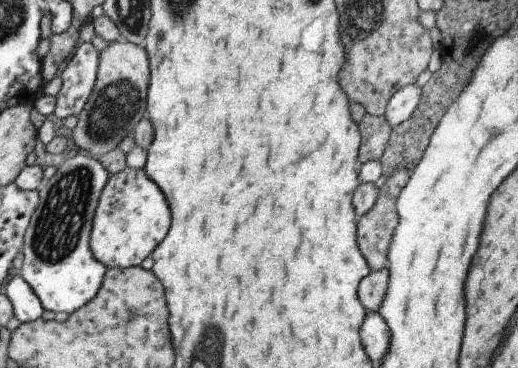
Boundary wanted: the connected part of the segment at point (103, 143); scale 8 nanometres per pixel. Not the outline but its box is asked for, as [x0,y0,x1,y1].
[69,40,148,160]

